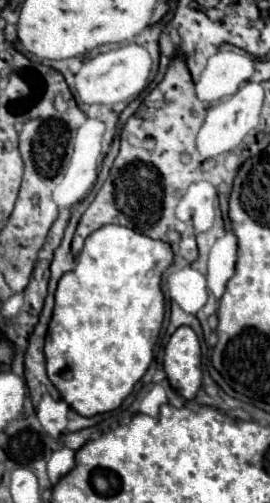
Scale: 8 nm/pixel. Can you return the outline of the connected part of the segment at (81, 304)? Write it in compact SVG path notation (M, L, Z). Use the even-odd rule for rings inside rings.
M104 225L86 239L76 267L64 273L58 281L56 305L44 347L46 371L62 399L82 417L94 417L118 409L152 363L152 349L158 341L164 319L160 277L170 263L172 249L164 241L142 237L122 225Z

